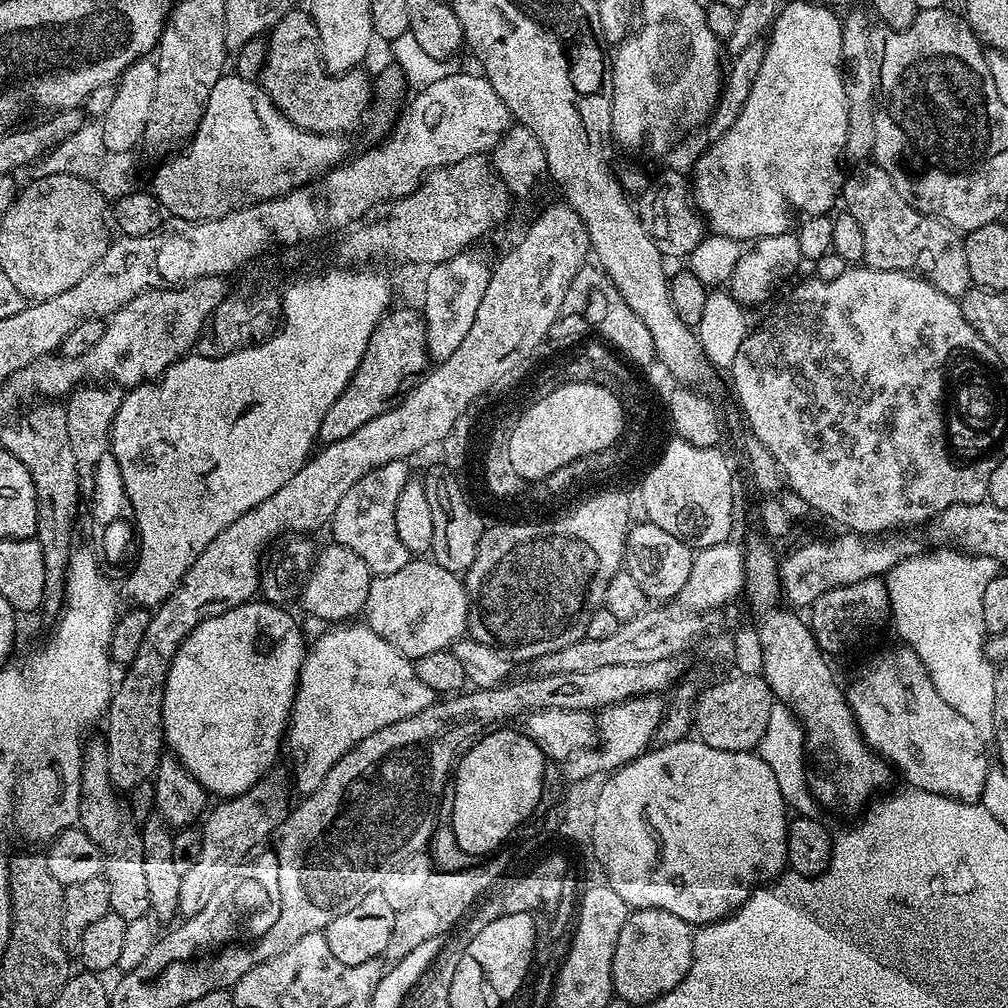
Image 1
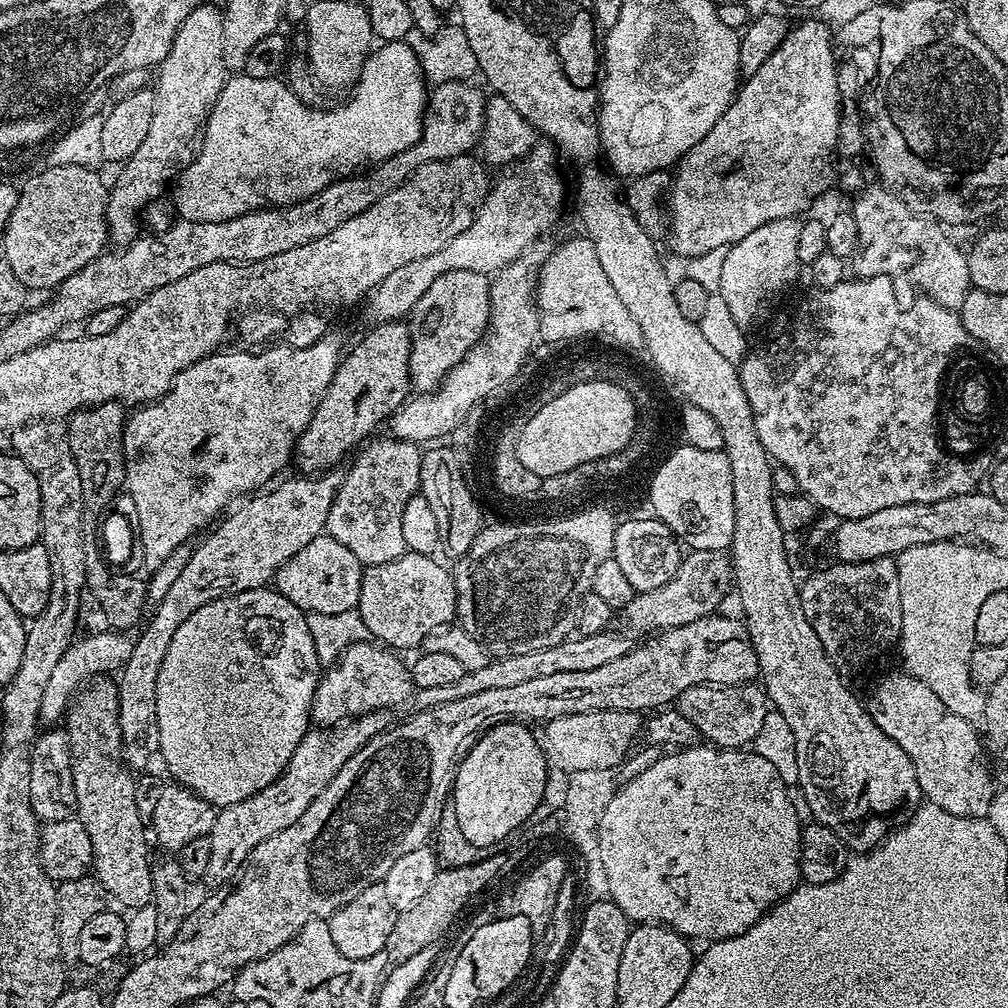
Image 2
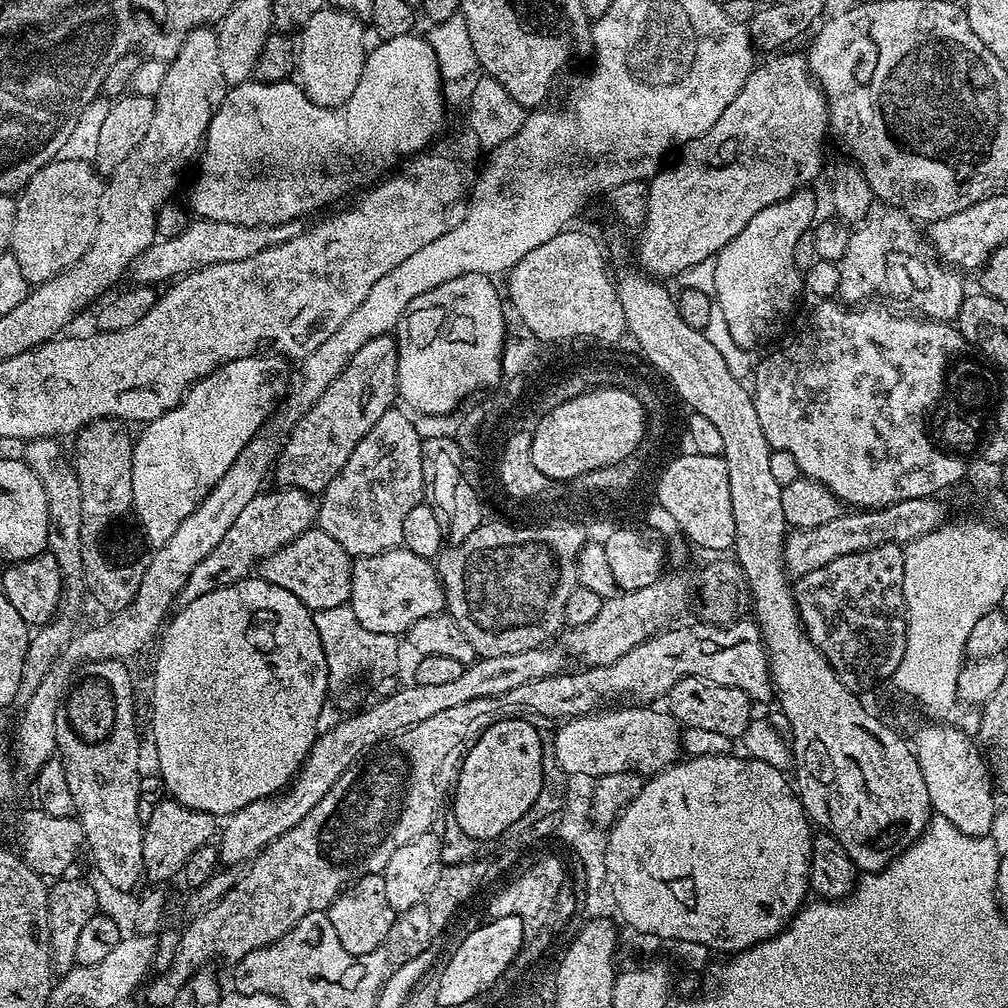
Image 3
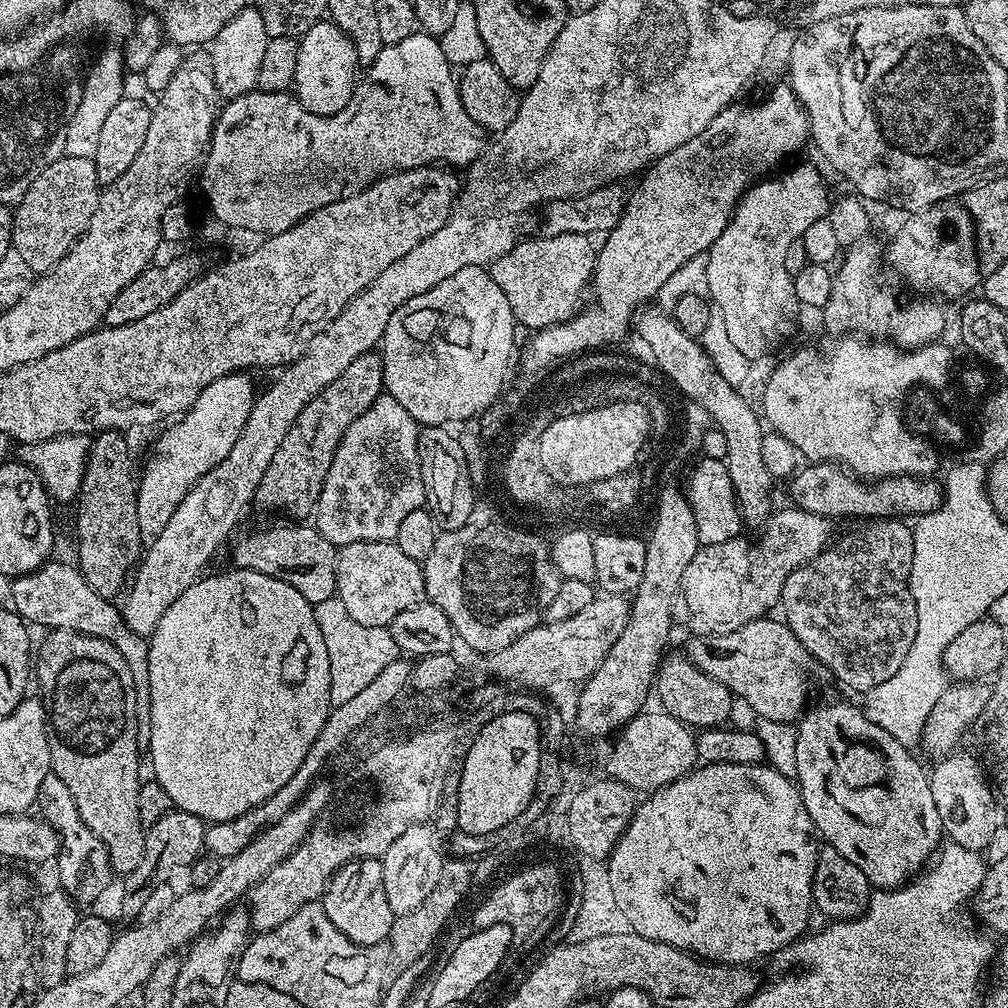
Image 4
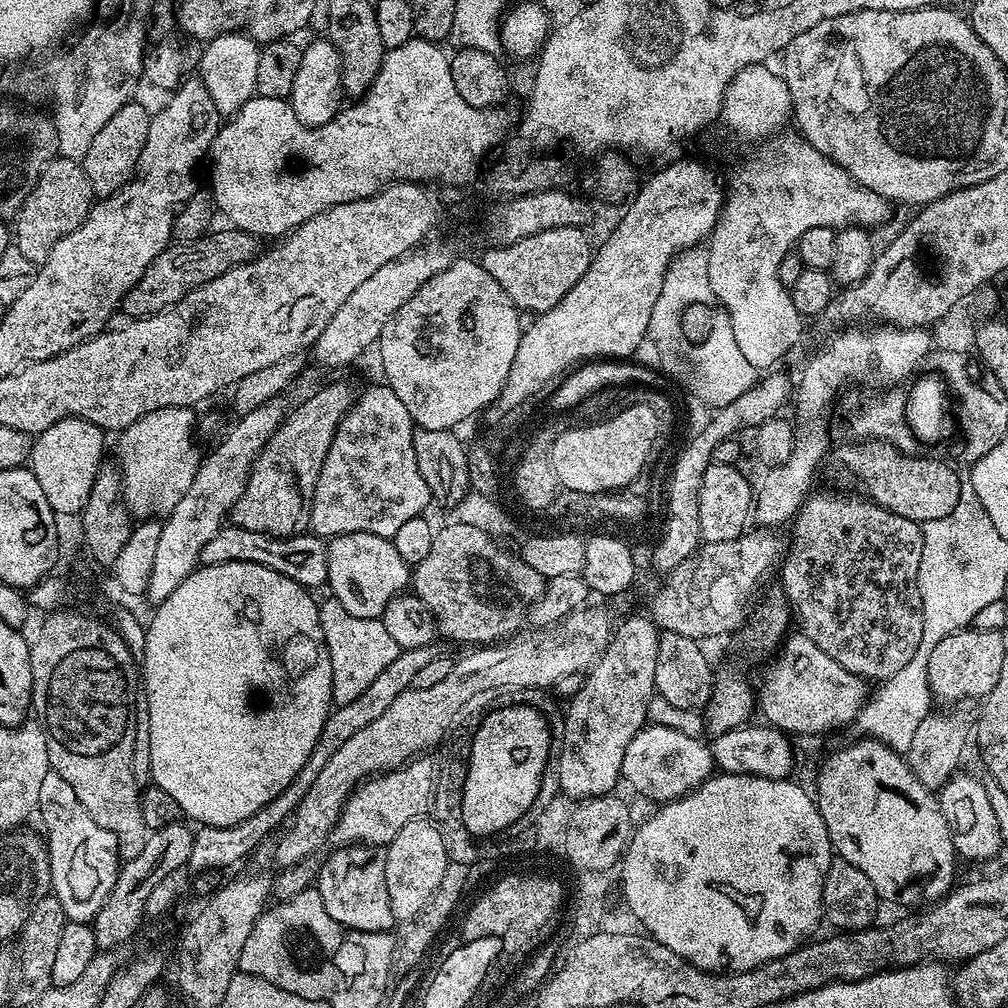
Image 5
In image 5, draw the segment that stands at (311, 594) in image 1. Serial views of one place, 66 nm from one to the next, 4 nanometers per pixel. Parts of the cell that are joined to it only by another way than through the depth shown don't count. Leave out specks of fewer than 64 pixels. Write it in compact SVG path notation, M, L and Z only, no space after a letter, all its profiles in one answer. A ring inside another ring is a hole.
M225 526L202 546L200 564L221 564L222 562L258 562L258 566L270 566L286 578L294 578L303 588L316 590L316 587L328 582L328 546L315 534L297 534L294 536L268 536L264 532L255 532L235 526Z

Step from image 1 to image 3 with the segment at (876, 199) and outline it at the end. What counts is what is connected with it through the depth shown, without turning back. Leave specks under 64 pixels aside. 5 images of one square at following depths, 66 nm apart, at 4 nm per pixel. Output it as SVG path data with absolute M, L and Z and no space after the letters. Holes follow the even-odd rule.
M883 202L873 203L868 208L866 217L851 229L846 252L843 258L838 261L839 290L837 297L844 302L863 301L865 299L864 292L872 292L875 288L880 288L885 284L886 275L889 274L894 260L898 260L899 264L904 266L907 274L912 276L913 289L908 294L908 304L911 307L909 309L925 319L936 320L940 323L955 321L966 295L966 289L964 289L964 284L959 277L961 275L936 256L932 246L922 239L921 231L919 234L917 228L919 228L917 223L899 208L893 208L893 206Z

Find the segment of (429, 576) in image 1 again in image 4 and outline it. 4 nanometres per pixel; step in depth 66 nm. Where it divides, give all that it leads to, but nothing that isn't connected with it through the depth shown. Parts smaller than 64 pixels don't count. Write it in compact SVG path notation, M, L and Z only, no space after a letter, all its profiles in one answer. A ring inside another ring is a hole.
M390 540L345 544L336 554L336 596L356 622L388 628L402 610L410 610L425 599L421 561L402 554Z

